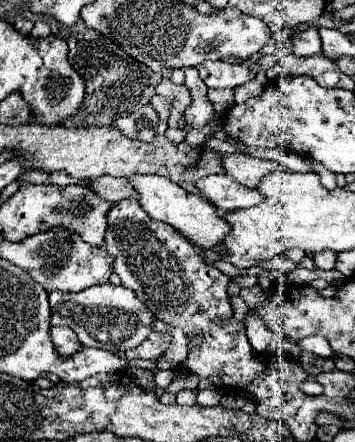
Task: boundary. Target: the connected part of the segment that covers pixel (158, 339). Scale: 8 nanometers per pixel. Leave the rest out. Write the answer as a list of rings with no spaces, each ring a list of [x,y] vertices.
[[[154,331],[154,335],[148,337],[142,345],[138,345],[136,349],[128,349],[126,357],[128,359],[154,359],[154,357],[160,357],[168,349],[170,343],[172,343],[172,335],[168,331],[166,333]]]

